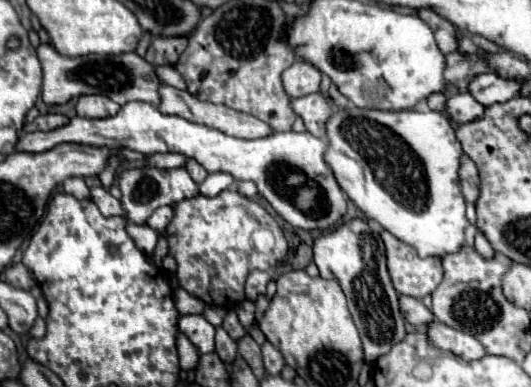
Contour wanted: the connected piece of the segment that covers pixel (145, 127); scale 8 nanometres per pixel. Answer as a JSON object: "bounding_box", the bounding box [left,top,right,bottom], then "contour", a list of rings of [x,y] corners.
{"bounding_box":[17,104,347,230],"contour":[[[125,104],[117,116],[113,118],[79,118],[73,116],[65,126],[55,128],[51,132],[31,132],[21,136],[17,142],[17,150],[21,152],[45,152],[51,150],[57,144],[63,142],[75,142],[75,144],[85,144],[85,146],[95,146],[95,148],[129,148],[141,154],[155,154],[155,152],[177,152],[187,158],[195,158],[207,172],[229,172],[235,180],[251,180],[255,182],[257,190],[263,194],[263,198],[277,210],[277,214],[293,224],[295,228],[303,230],[315,230],[315,228],[329,228],[333,226],[345,212],[347,212],[347,198],[341,186],[337,184],[331,168],[323,160],[323,154],[327,150],[327,144],[321,138],[315,138],[309,132],[275,132],[273,136],[257,138],[257,140],[243,140],[243,138],[233,138],[223,132],[217,132],[215,128],[209,128],[205,124],[193,124],[187,122],[179,116],[165,116],[157,110],[153,104]]]}

